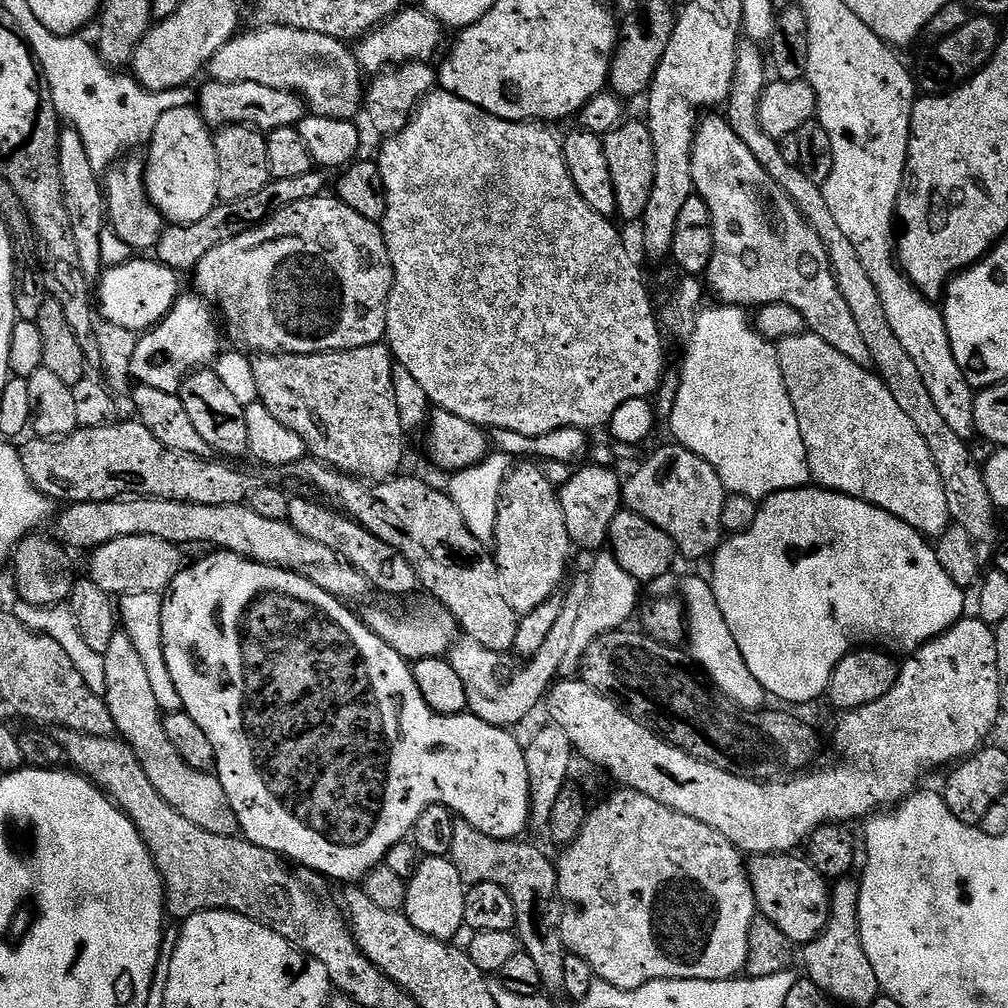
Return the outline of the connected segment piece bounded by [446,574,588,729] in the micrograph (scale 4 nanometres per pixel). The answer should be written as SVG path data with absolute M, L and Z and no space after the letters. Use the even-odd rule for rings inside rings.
M580 574L570 584L567 585L568 592L563 593L562 614L558 614L558 622L554 622L550 638L546 638L546 646L530 657L525 668L516 668L517 661L511 655L486 650L486 646L478 646L478 642L473 640L460 638L453 643L446 659L454 666L458 678L462 678L462 686L466 686L467 711L471 715L482 718L482 722L487 724L511 729L512 724L522 723L539 704L541 707L545 703L548 689L560 676L560 667L566 658L566 650L578 619L578 610L582 610L582 602L586 602L588 593L587 575Z

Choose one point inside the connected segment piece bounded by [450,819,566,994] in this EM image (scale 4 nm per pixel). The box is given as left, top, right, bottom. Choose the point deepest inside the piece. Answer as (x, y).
(530, 879)

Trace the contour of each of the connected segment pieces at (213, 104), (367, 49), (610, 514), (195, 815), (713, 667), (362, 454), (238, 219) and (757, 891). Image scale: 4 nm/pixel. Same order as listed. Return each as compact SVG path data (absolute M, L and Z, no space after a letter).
M209 79L208 84L199 85L198 88L198 111L209 128L219 130L228 127L229 124L246 124L265 134L275 128L294 128L306 115L306 105L299 95L287 90L274 90L268 86L258 86L258 82L222 82L221 80Z
M423 7L407 8L395 13L391 19L369 32L355 45L356 61L360 64L361 73L380 74L412 61L432 62L437 59L436 51L445 47L444 25L424 11Z
M587 466L573 471L568 481L559 485L560 513L566 522L566 530L573 545L584 552L596 554L608 543L610 522L622 511L622 480L616 477L611 467Z
M117 630L114 638L110 638L104 661L106 694L103 698L110 710L110 718L114 718L119 739L129 744L138 762L142 762L142 770L146 770L150 786L154 786L154 790L158 790L158 794L162 794L162 798L166 798L182 818L194 822L194 826L219 836L237 835L240 823L234 814L234 806L230 806L230 798L226 798L226 790L222 790L222 782L211 772L199 772L194 770L194 766L186 766L182 754L178 754L170 738L166 738L165 709L160 697L154 694L154 686L142 666L142 658L138 650L134 650L134 642L130 642L123 630Z
M690 576L680 584L680 598L685 606L686 630L688 633L688 652L691 659L708 676L716 688L722 690L736 705L748 711L759 711L768 702L765 688L750 672L746 660L734 641L733 634L718 606L717 596L711 583L704 577Z
M381 342L370 346L362 346L361 348L351 348L345 352L319 352L309 356L260 354L252 360L252 365L254 366L254 378L258 382L259 403L264 404L266 410L270 410L270 414L274 414L274 418L278 418L278 422L282 422L282 426L286 426L286 430L292 430L294 434L298 434L298 438L302 438L302 442L308 447L308 456L311 459L321 460L322 463L336 469L337 472L343 473L345 476L359 478L365 482L387 480L395 477L401 471L400 463L404 460L404 438L406 438L406 432L399 421L398 407L394 398L394 382L392 381L394 376L394 357L387 343Z
M313 170L307 172L302 178L282 178L272 180L258 194L250 194L250 198L241 200L230 200L217 203L206 218L202 218L193 224L173 224L165 227L163 234L158 238L154 249L154 259L168 268L173 268L177 274L191 273L222 242L226 242L235 236L246 234L258 226L262 226L270 218L274 218L286 206L294 206L294 202L302 202L306 198L325 195L327 186L330 184L329 173L324 170Z
M777 854L752 856L747 865L759 915L770 918L796 946L805 946L823 934L830 918L832 893L829 881L812 863L800 854Z

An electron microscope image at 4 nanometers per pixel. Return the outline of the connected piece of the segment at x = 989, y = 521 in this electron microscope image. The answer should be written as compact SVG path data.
M751 42L745 43L745 45L745 48L743 45L736 54L732 93L729 94L726 101L728 124L734 130L734 134L738 134L738 138L742 138L742 142L746 146L750 146L750 154L754 154L754 158L758 158L758 162L770 174L770 178L774 178L774 182L778 182L778 186L791 198L792 205L802 214L804 221L812 227L814 234L818 234L818 238L828 255L832 272L836 276L838 290L842 294L842 298L846 298L846 306L850 306L850 314L854 314L854 322L858 326L858 331L862 333L862 338L865 340L867 348L870 349L872 368L876 375L884 381L890 394L894 394L894 402L898 402L898 407L906 414L906 418L910 418L910 422L914 422L918 434L922 434L922 442L926 442L926 446L930 450L930 458L934 458L934 466L938 466L938 478L942 478L942 490L946 490L946 506L951 523L957 528L966 530L966 534L970 534L970 538L976 543L976 554L980 565L991 565L994 560L994 549L997 547L996 515L998 515L998 509L992 503L990 492L986 490L981 465L978 460L976 464L971 450L968 449L969 445L962 438L958 438L958 434L954 434L954 430L950 430L950 425L942 419L938 406L934 406L934 398L930 398L930 390L926 390L926 382L922 382L922 376L918 374L918 368L914 366L914 360L910 358L910 354L906 354L902 342L898 342L898 334L894 334L894 330L890 330L890 321L886 319L886 310L882 310L882 298L878 298L878 290L874 286L874 282L870 282L870 274L866 274L866 270L862 270L862 262L858 262L858 254L854 254L854 246L850 246L846 234L842 234L838 222L834 222L834 214L830 214L830 206L826 206L826 198L821 185L810 182L810 178L806 178L806 174L802 174L799 167L796 168L785 163L785 159L779 154L777 140L770 138L770 134L766 134L762 130L760 125L760 96L766 87L766 79L764 80L766 60L763 55L760 57L761 49L757 45Z

